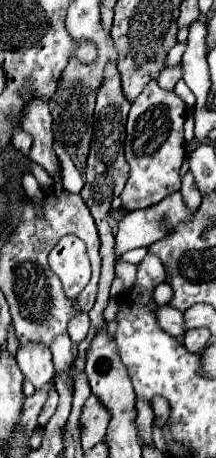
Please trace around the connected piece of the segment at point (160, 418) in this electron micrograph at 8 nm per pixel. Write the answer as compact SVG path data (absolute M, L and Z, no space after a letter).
M155 396L153 398L153 412L155 412L155 424L159 424L159 426L167 424L169 414L171 414L169 402L165 398L161 398L161 396Z

